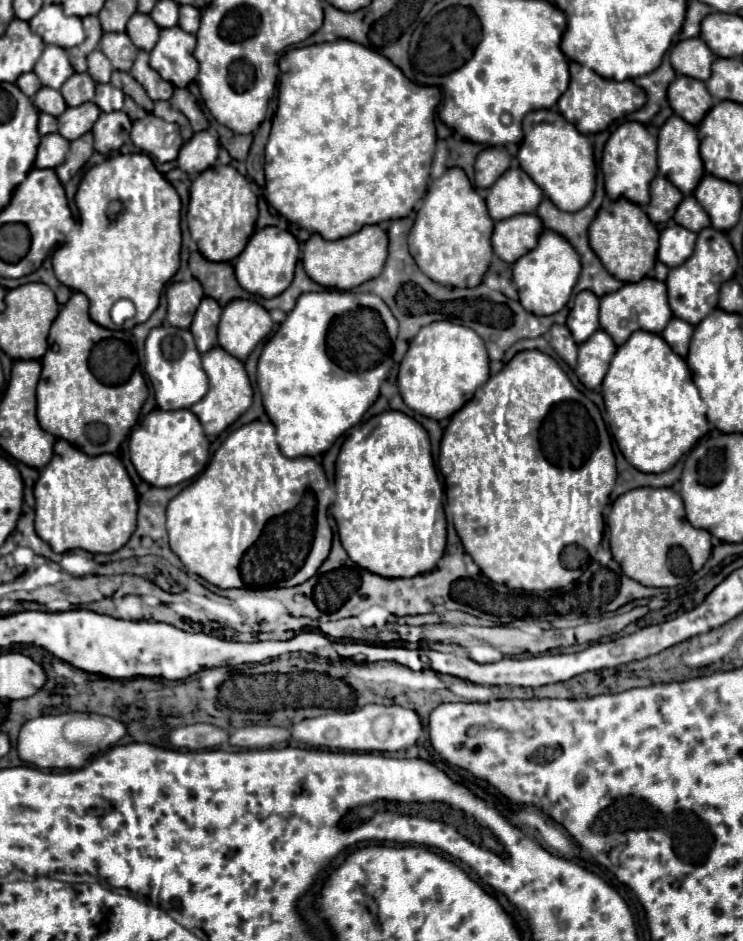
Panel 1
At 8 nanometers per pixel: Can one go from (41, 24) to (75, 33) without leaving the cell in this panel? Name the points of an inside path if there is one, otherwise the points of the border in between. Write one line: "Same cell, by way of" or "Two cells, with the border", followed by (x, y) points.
Same cell, by way of (55, 19)

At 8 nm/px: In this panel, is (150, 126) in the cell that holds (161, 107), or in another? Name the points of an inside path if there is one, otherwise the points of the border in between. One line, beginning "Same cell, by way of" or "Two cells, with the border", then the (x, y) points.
Two cells, with the border (151, 113), (158, 118), (163, 118), (166, 122), (177, 124), (181, 132), (181, 139), (184, 142)

